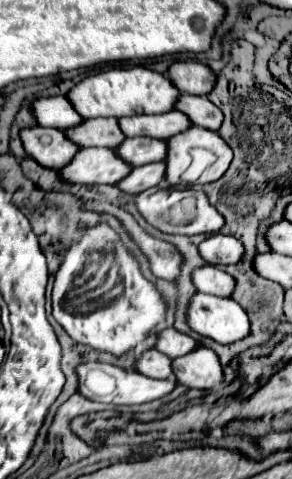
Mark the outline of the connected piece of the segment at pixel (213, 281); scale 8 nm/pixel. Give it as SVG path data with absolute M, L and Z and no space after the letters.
M206 266L206 268L196 270L192 276L194 276L194 284L196 284L198 292L220 296L220 298L230 298L234 294L236 280L224 270Z

